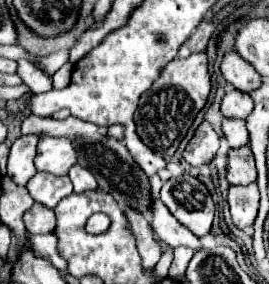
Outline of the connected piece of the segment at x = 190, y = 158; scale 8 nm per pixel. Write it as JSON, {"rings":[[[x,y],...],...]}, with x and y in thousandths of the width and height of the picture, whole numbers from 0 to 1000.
{"rings":[[[758,419],[751,440],[729,454],[721,482],[706,489],[699,518],[684,525],[684,560],[714,581],[714,588],[743,588],[766,581],[796,560],[803,532],[810,532],[810,468],[788,454],[788,440]]]}

